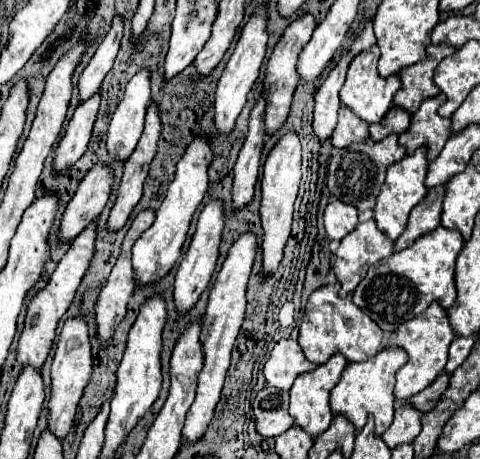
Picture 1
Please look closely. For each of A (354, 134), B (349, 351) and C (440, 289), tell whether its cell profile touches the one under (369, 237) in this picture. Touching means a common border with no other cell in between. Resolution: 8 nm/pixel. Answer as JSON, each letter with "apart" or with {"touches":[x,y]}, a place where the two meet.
{"A":"apart","B":{"touches":[340,289]},"C":{"touches":[369,268]}}

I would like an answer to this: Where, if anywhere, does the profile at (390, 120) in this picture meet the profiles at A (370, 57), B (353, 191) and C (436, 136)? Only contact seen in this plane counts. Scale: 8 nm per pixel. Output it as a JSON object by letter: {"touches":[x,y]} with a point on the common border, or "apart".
{"A":{"touches":[383,116]},"B":{"touches":[384,137]},"C":{"touches":[408,125]}}

